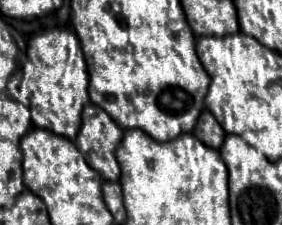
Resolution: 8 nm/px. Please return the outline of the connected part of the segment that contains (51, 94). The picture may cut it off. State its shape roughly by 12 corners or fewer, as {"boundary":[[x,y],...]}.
{"boundary":[[72,30],[28,42],[34,126],[76,138],[88,69]]}

